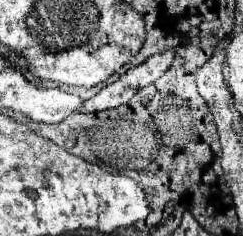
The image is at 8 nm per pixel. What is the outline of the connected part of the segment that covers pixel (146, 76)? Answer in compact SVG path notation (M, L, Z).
M169 48L165 52L153 54L151 58L147 58L143 64L127 70L117 82L105 86L99 94L95 94L93 98L89 98L79 112L101 112L107 108L117 108L125 102L129 102L137 90L153 84L155 80L159 80L167 68L171 66L175 58L175 52Z

